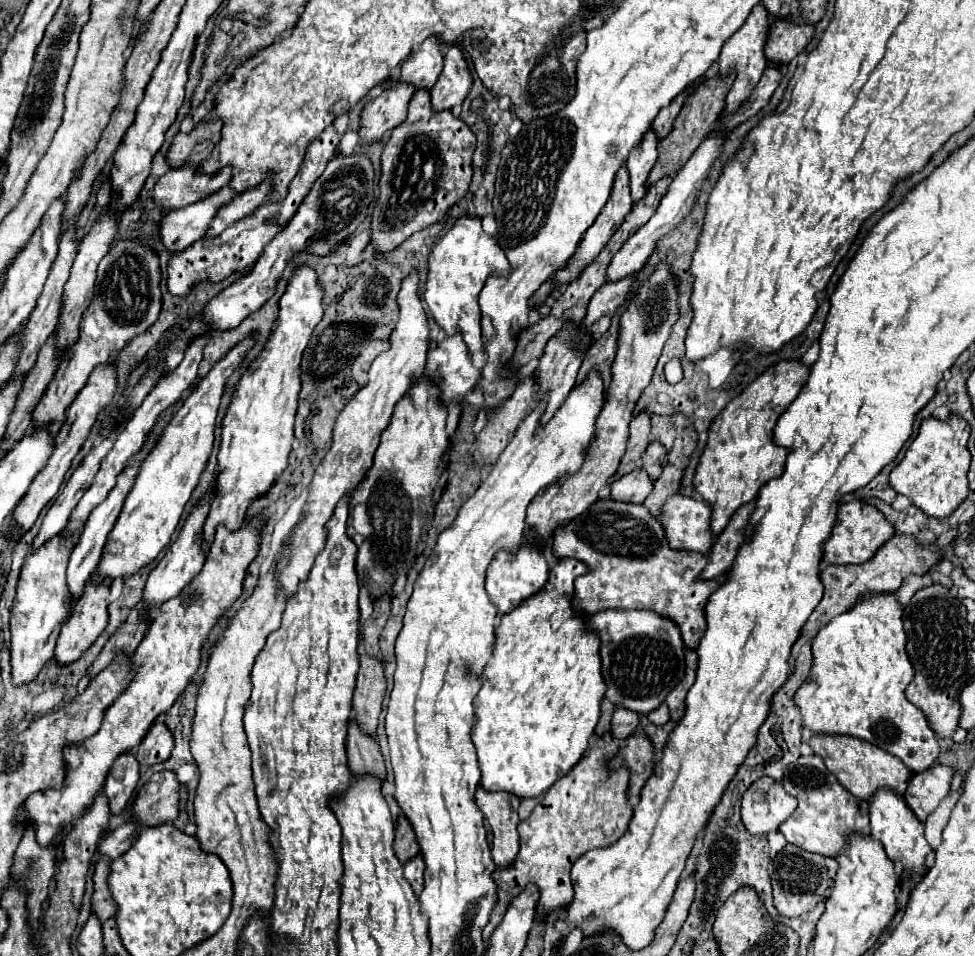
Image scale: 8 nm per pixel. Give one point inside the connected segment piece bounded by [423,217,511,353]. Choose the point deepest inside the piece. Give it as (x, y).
(459, 264)

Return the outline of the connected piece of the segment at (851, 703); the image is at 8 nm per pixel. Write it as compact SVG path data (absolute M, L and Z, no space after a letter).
M865 595L847 613L827 623L813 639L813 667L809 679L795 693L795 705L803 717L803 729L811 735L849 735L861 737L895 757L899 757L913 773L929 769L939 757L939 743L925 715L905 699L905 689L913 679L913 665L905 651L903 609L897 599L887 595Z

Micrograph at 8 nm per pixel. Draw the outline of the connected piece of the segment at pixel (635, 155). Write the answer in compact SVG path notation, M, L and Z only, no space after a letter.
M647 131L643 135L641 147L635 149L627 159L633 201L639 201L647 193L645 181L647 181L649 171L653 169L653 165L657 161L657 149L659 149L659 135L655 135L655 131Z

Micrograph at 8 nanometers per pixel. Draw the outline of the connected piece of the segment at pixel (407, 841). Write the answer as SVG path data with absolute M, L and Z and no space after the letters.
M399 815L399 825L395 829L395 853L399 857L401 863L409 861L413 855L419 853L417 847L417 835L413 835L413 827L409 827L409 821L405 819L405 815Z

